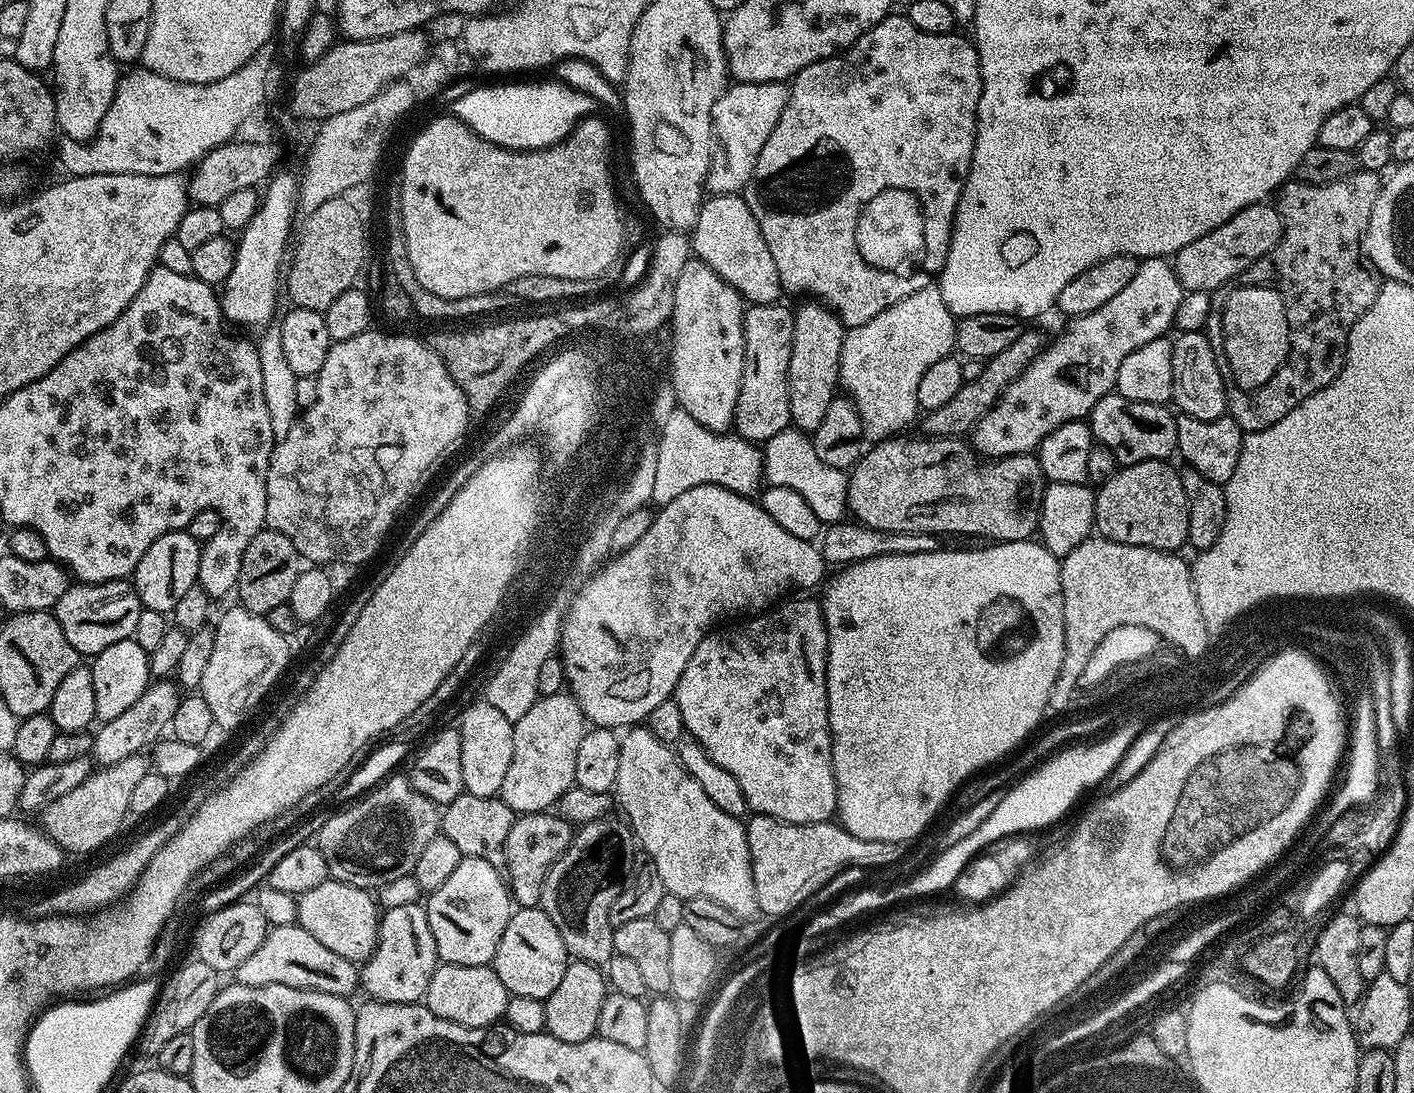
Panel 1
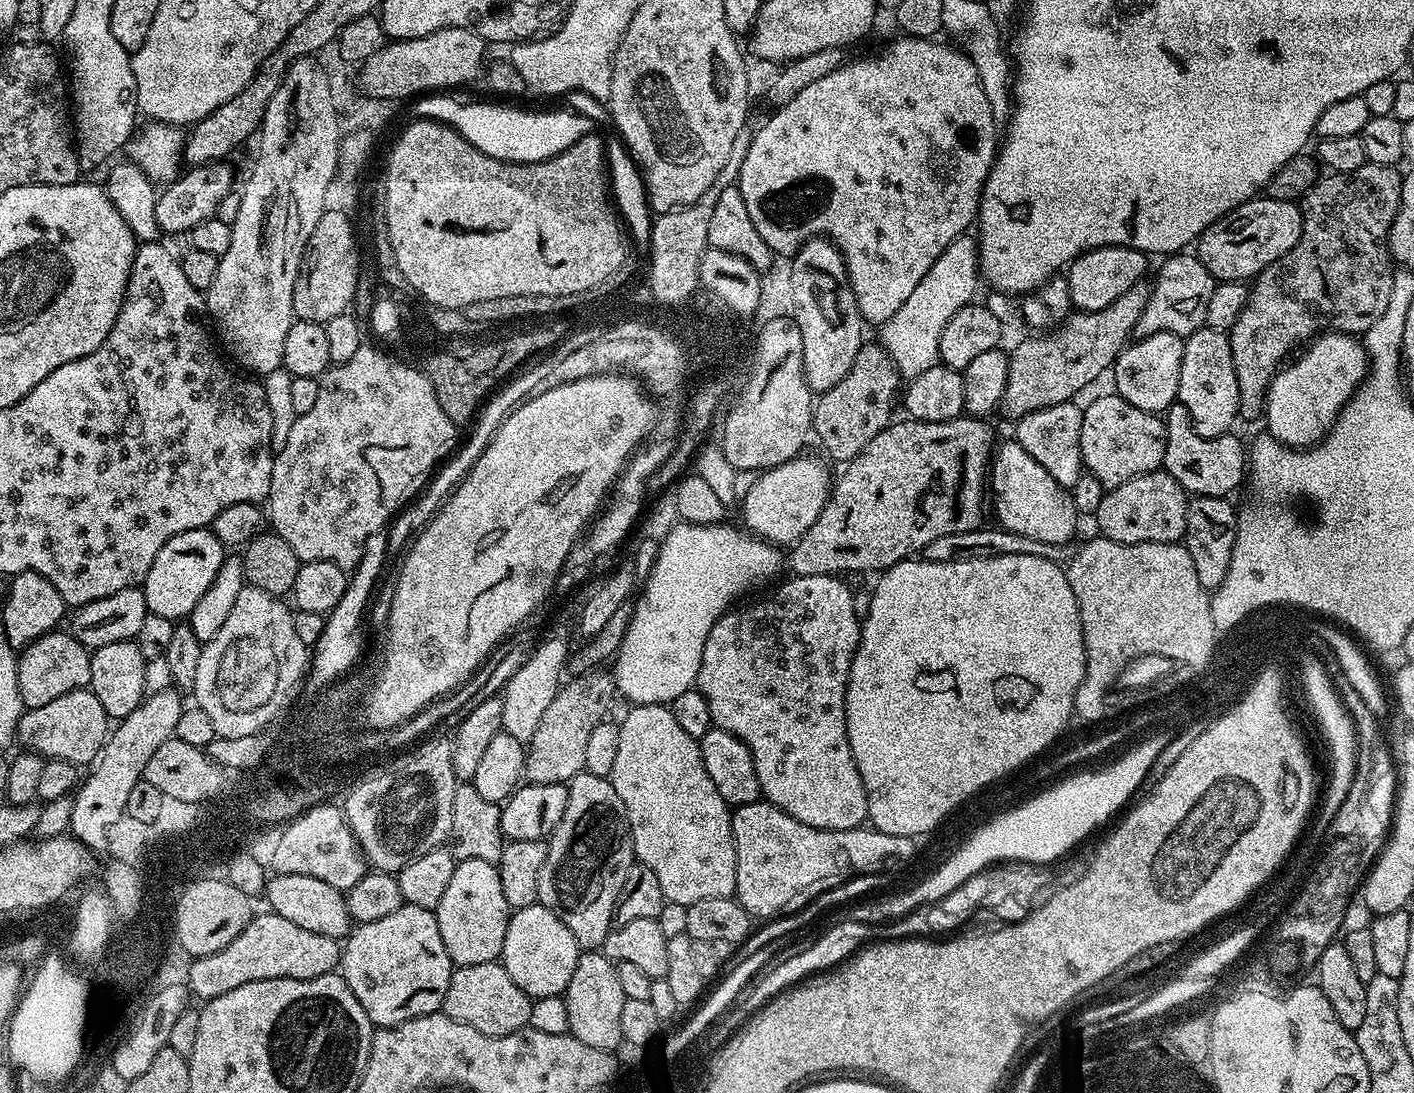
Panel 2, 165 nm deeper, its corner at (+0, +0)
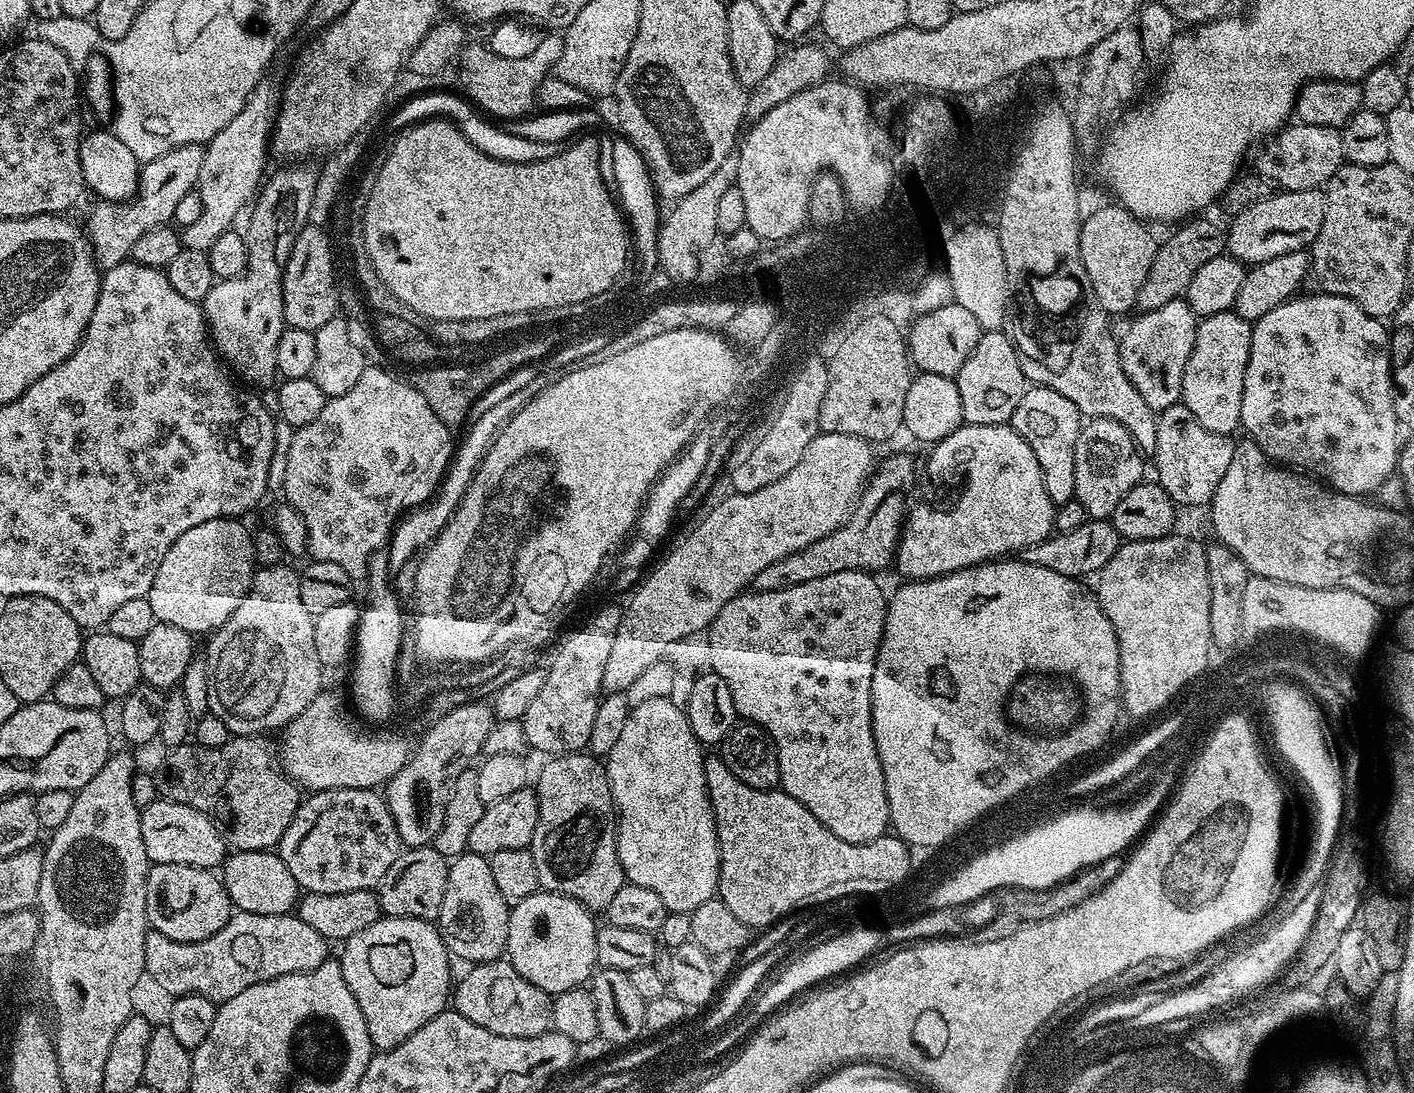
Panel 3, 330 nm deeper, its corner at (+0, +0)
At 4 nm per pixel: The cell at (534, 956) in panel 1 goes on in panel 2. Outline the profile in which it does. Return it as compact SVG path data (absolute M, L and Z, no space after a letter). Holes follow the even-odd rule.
M539 902L515 909L509 915L502 963L510 978L514 978L528 996L546 998L564 993L570 974L574 974L574 966L578 966L581 951L574 934L570 934L564 923Z

